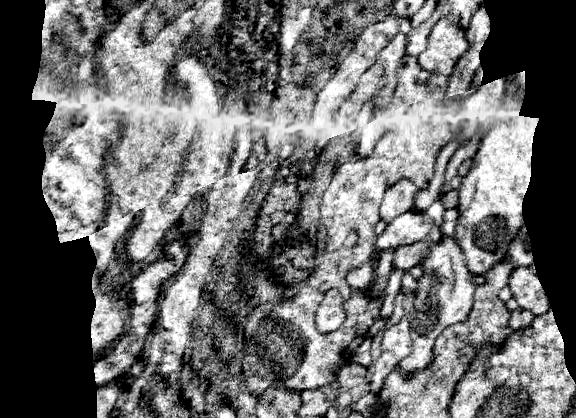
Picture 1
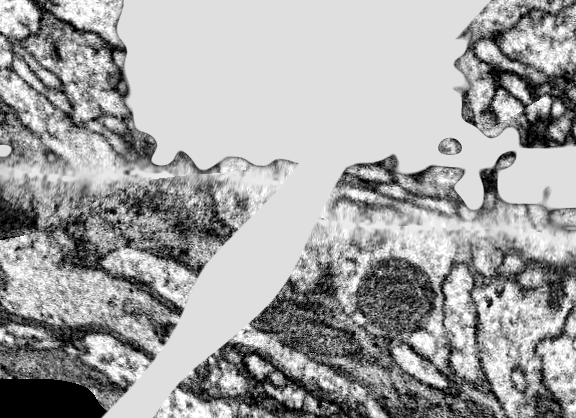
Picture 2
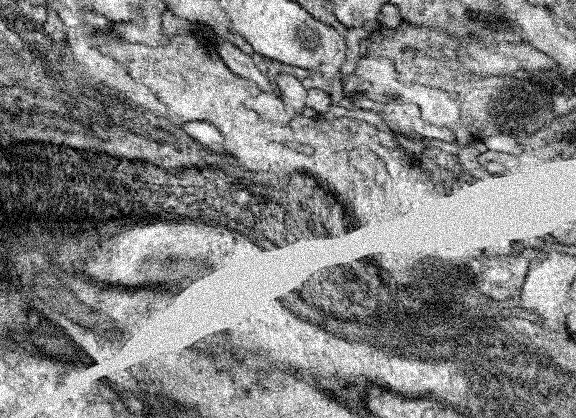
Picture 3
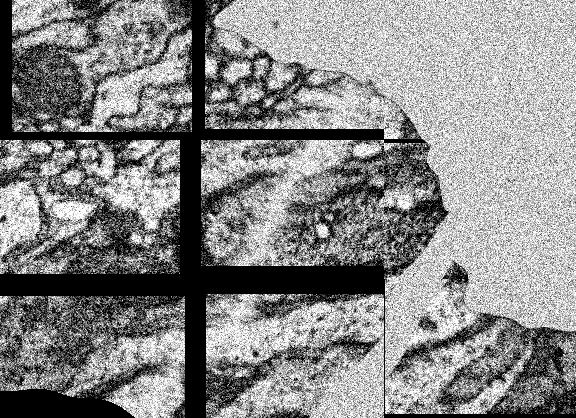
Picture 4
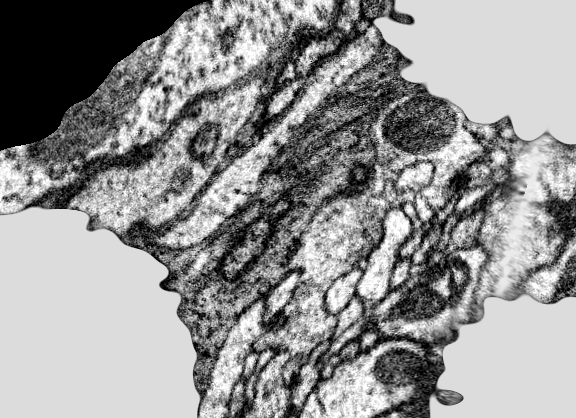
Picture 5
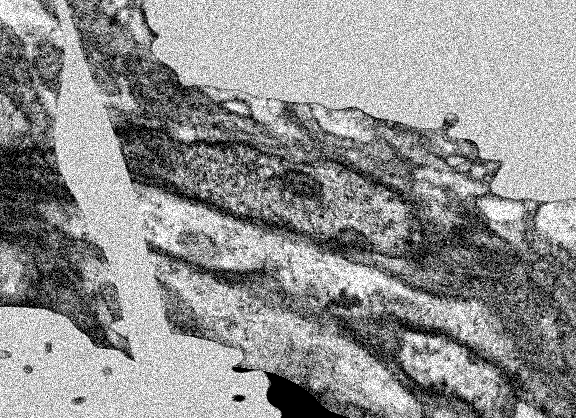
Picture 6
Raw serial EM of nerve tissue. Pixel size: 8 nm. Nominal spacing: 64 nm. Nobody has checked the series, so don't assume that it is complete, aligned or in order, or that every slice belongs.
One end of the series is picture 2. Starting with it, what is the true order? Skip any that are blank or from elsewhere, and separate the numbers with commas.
2, 5, 1, 3, 4, 6

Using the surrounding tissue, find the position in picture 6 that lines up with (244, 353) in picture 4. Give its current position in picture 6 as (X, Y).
(353, 294)

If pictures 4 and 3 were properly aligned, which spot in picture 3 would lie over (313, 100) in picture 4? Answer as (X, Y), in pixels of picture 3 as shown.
(262, 103)

